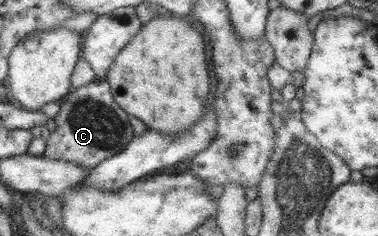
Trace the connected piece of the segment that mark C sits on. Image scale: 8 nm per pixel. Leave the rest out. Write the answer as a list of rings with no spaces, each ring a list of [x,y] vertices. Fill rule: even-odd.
[[[96,78],[85,86],[71,88],[68,94],[61,98],[59,106],[60,111],[53,119],[56,129],[50,132],[45,141],[42,158],[66,160],[90,170],[110,156],[120,153],[120,150],[132,141],[133,133],[128,114],[116,105],[109,84],[104,79]]]

